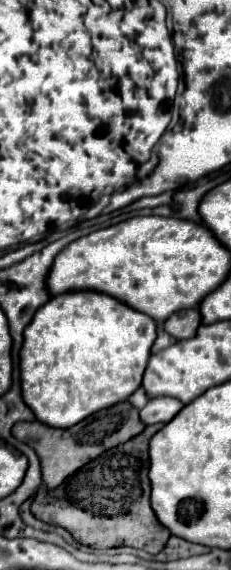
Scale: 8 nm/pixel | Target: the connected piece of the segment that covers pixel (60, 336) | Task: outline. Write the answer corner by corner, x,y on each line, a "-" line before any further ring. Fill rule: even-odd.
67,292
49,298
45,306
37,310
33,322
25,328
21,346
21,396
33,410
41,424
51,428
71,428
87,416
125,402
139,386
151,346
157,338
153,318
121,304
119,300
99,292

